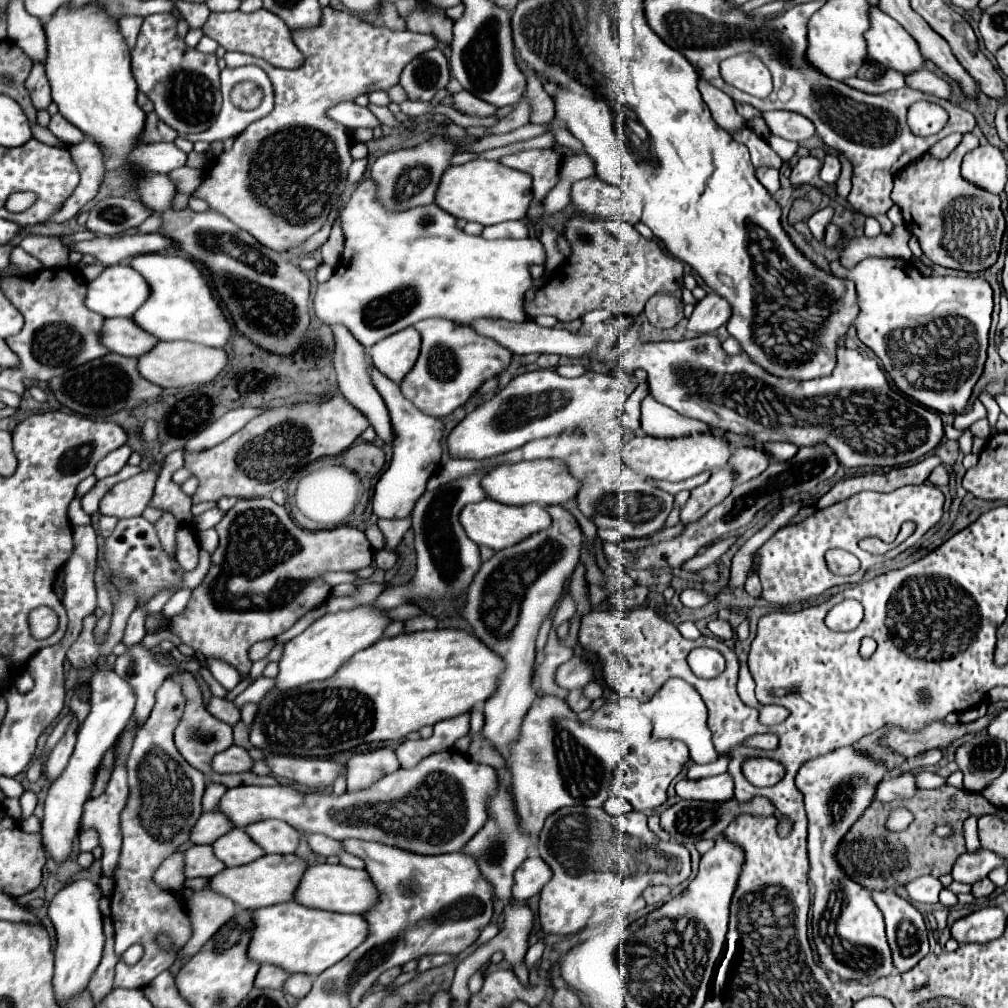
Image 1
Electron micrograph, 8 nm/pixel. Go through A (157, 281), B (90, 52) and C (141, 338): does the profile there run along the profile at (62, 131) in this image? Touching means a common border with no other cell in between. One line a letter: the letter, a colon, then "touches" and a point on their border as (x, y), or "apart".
A: apart
B: touches (72, 124)
C: apart

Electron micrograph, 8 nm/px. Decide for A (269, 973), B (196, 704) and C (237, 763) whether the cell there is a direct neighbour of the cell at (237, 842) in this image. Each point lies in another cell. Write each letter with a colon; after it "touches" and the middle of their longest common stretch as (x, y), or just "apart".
A: apart
B: apart
C: apart

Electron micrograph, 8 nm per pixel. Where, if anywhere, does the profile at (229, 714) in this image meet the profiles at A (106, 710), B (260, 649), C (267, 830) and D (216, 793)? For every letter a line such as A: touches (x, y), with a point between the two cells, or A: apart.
A: apart
B: apart
C: apart
D: apart

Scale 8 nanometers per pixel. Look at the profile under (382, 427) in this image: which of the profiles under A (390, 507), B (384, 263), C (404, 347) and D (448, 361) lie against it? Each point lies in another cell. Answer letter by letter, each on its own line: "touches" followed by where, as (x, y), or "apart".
A: touches (384, 403)
B: touches (351, 335)
C: touches (369, 357)
D: apart

